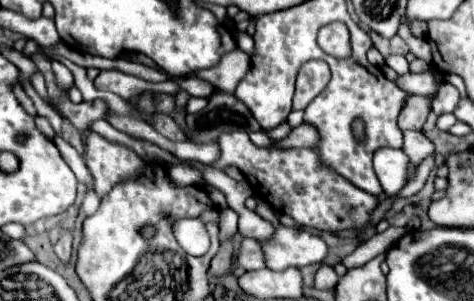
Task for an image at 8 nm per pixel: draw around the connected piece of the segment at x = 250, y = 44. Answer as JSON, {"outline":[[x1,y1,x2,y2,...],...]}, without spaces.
{"outline":[[236,30,235,39,238,47,241,50,246,52,250,56,254,53,254,41,247,32]]}

